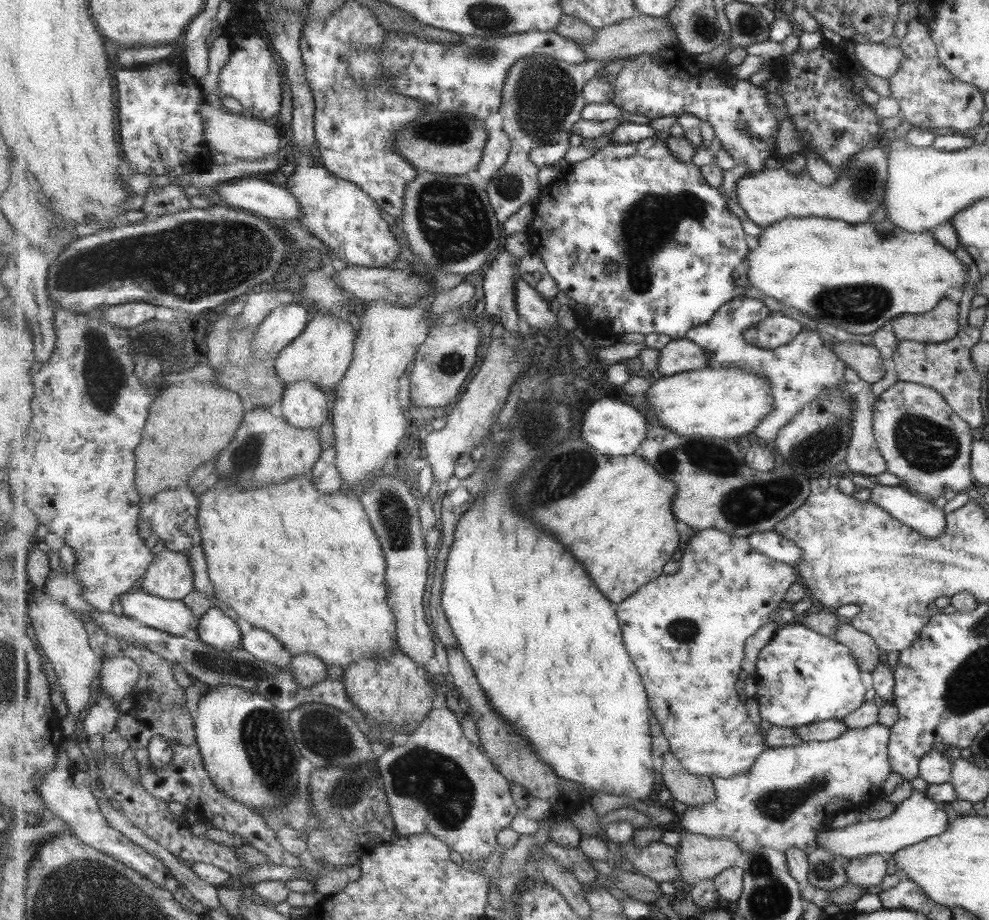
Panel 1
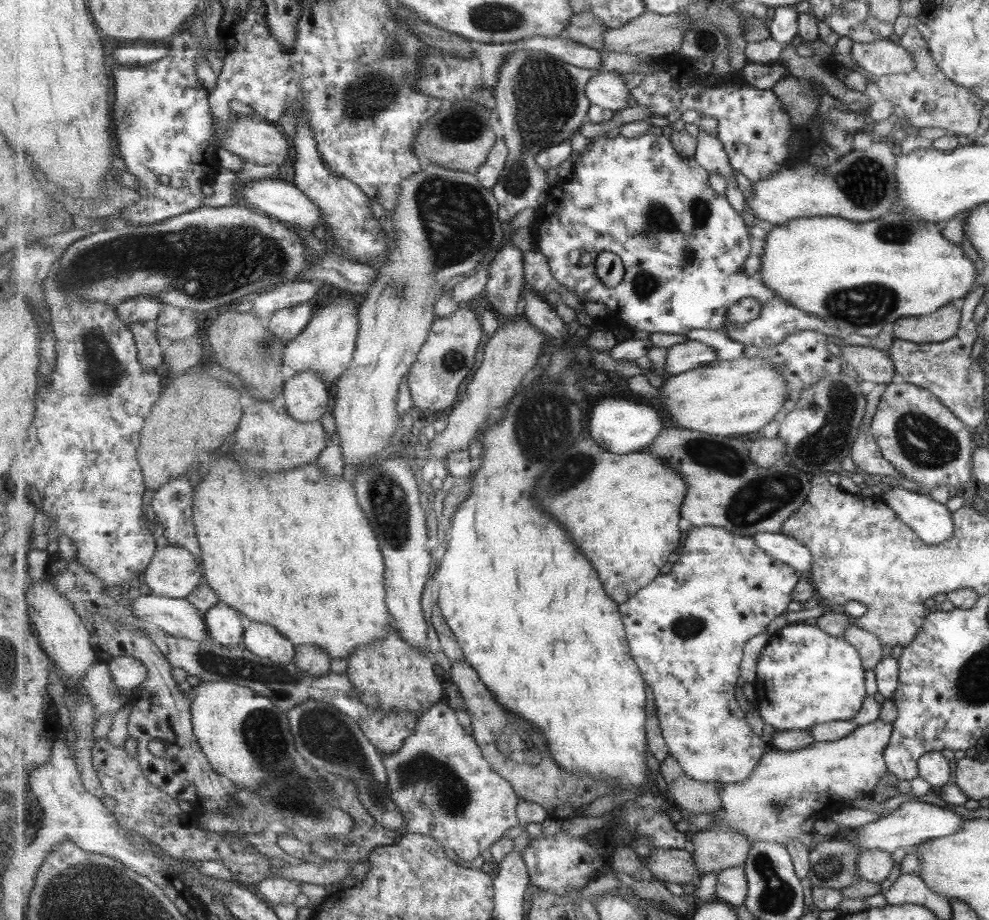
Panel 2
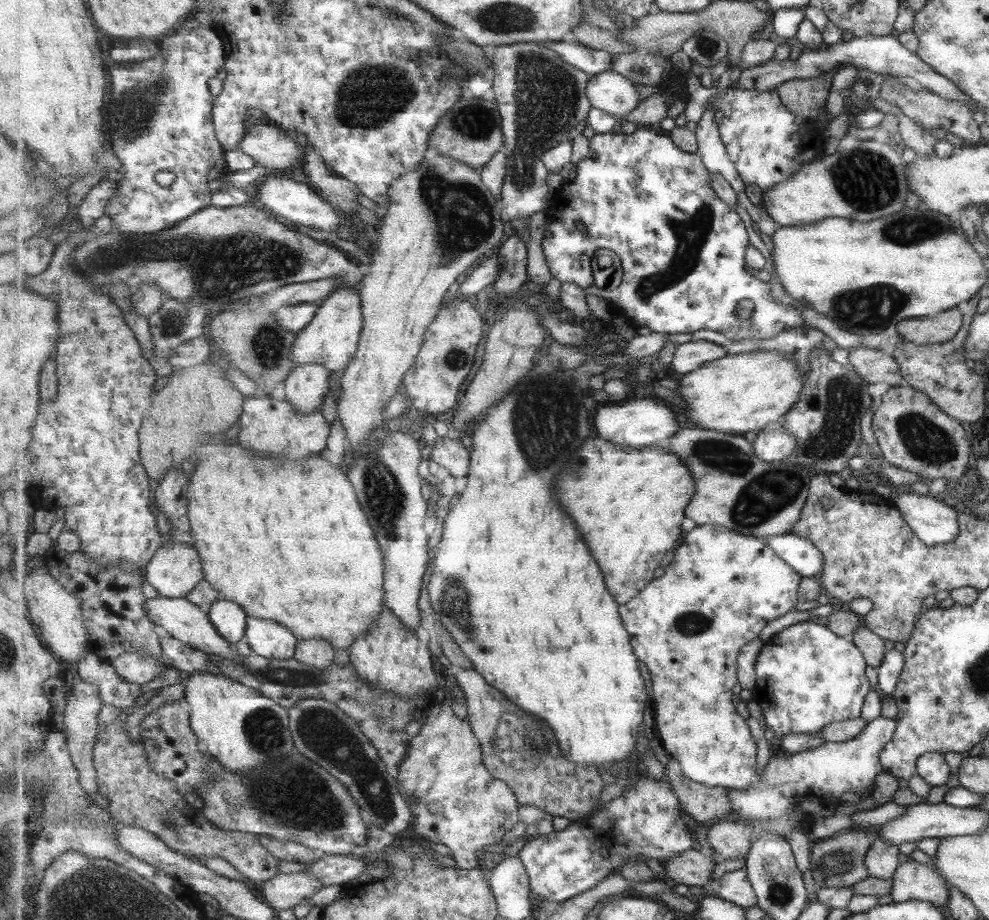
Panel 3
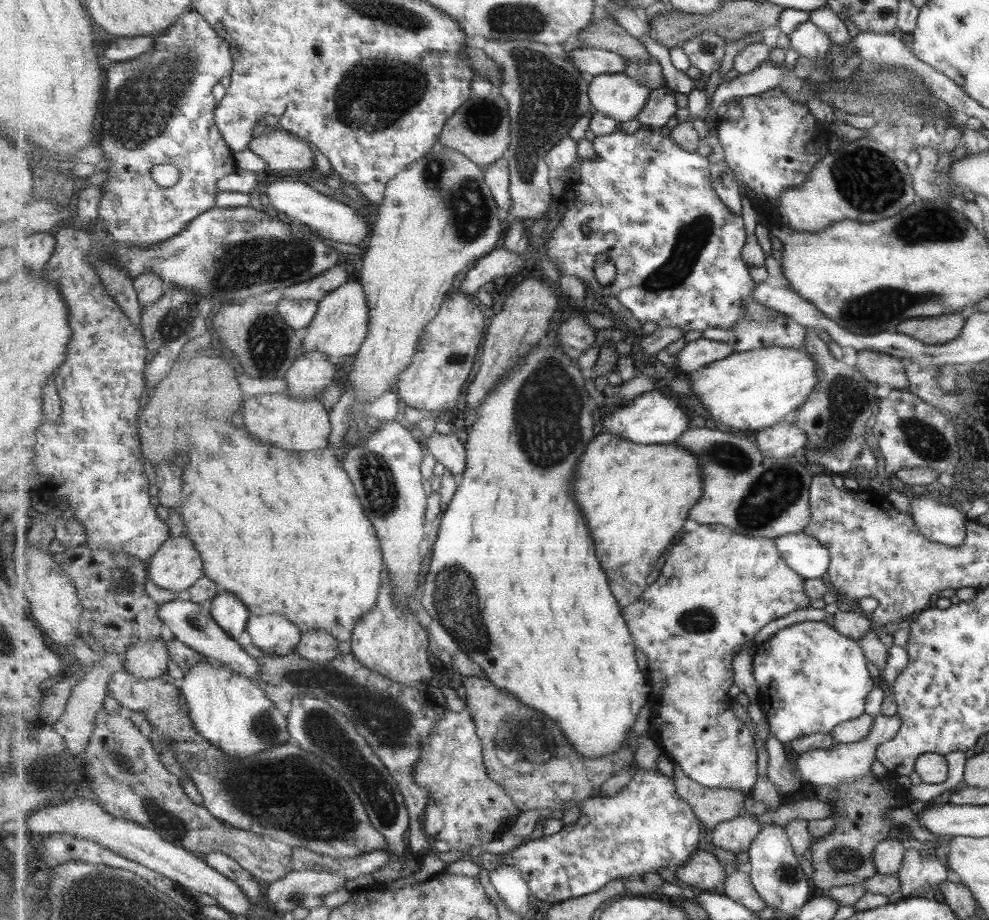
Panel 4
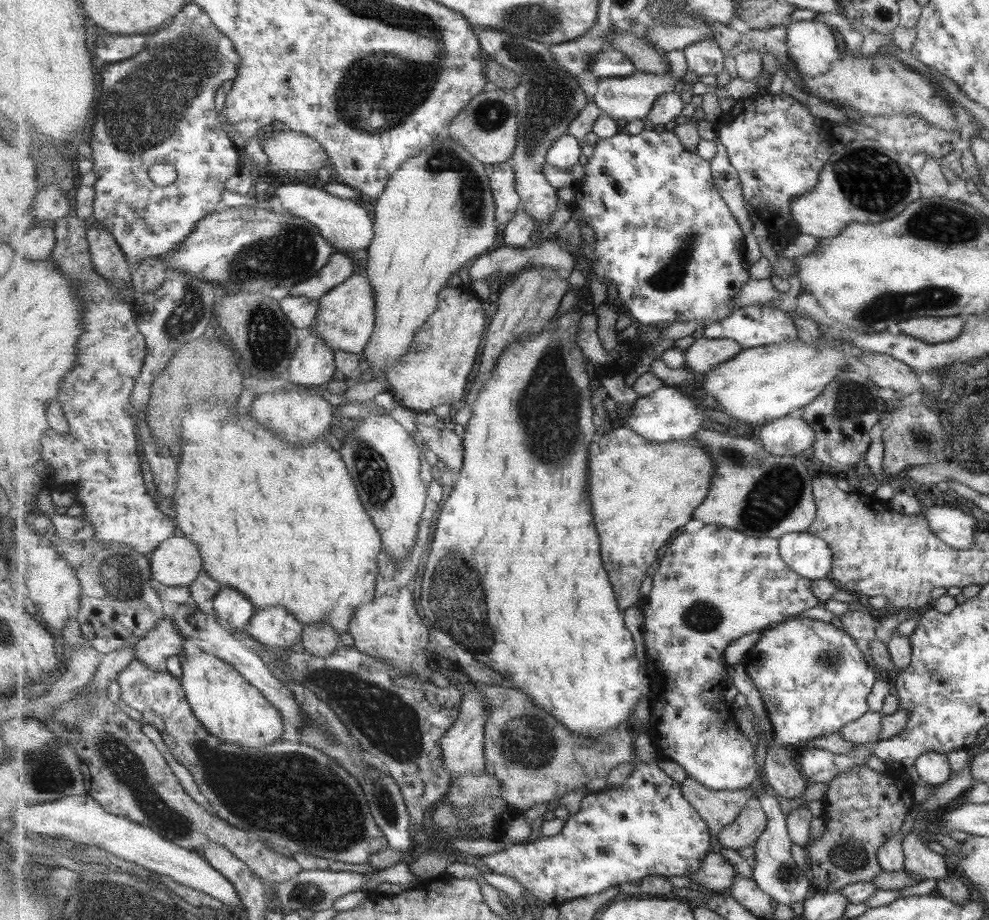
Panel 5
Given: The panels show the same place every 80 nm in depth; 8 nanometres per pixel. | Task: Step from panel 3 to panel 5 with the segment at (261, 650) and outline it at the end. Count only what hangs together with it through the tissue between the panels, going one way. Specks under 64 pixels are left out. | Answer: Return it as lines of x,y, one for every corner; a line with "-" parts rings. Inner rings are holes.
270,606
256,611
247,633
265,646
289,651
291,646
302,644
304,625
284,606

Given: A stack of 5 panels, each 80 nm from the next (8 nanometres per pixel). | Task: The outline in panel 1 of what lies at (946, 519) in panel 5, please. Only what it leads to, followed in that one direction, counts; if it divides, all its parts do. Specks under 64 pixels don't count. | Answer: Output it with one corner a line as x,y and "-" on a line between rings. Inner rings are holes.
874,482
874,486
869,489
868,501
924,537
933,538
943,534
945,528
943,511
934,507
931,501
901,485
884,486

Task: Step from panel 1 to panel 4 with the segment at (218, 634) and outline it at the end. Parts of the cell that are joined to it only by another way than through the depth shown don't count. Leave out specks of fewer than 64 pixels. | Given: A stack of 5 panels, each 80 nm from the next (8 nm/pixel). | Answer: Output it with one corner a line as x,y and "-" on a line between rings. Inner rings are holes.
221,591
210,603
214,619
223,627
233,640
239,640
241,634
247,630
250,610
245,602
241,602
230,591

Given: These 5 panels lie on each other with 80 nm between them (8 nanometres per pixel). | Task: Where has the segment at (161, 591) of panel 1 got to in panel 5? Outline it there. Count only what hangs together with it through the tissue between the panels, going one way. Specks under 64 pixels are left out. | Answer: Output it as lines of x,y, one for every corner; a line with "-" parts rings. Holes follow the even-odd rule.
181,533
162,542
149,559
154,578
167,587
189,588
204,570
202,551

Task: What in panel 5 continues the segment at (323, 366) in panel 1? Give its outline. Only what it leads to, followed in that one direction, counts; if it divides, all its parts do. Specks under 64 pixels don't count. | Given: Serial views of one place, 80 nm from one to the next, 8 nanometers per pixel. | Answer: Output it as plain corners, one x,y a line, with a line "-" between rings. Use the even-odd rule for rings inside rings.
357,270
343,284
336,286
320,301
318,317
314,322
314,332
332,350
343,350
361,355
375,330
376,302
374,288
363,272

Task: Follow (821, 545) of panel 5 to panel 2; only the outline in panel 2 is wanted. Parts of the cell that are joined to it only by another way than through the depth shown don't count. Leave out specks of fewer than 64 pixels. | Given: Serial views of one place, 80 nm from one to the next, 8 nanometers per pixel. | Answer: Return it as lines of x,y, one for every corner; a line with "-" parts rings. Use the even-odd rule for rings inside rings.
761,532
755,535
754,539
759,548
766,550
767,554
786,562
801,575
808,576
813,562
812,550
809,550
803,542
778,532

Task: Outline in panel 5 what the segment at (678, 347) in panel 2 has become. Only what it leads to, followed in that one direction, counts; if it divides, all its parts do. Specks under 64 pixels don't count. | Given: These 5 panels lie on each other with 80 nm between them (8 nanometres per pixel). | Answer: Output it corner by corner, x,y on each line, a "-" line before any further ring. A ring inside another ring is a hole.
702,336
685,350
685,367
695,372
709,372
722,362
737,356
743,347
732,338

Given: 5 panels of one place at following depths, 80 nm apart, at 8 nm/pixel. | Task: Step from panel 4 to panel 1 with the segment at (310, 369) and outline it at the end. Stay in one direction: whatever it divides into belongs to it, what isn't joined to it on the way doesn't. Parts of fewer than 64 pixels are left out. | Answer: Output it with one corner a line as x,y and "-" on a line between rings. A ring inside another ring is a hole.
291,383
286,386
278,412
295,429
318,429
332,417
325,395
315,383

